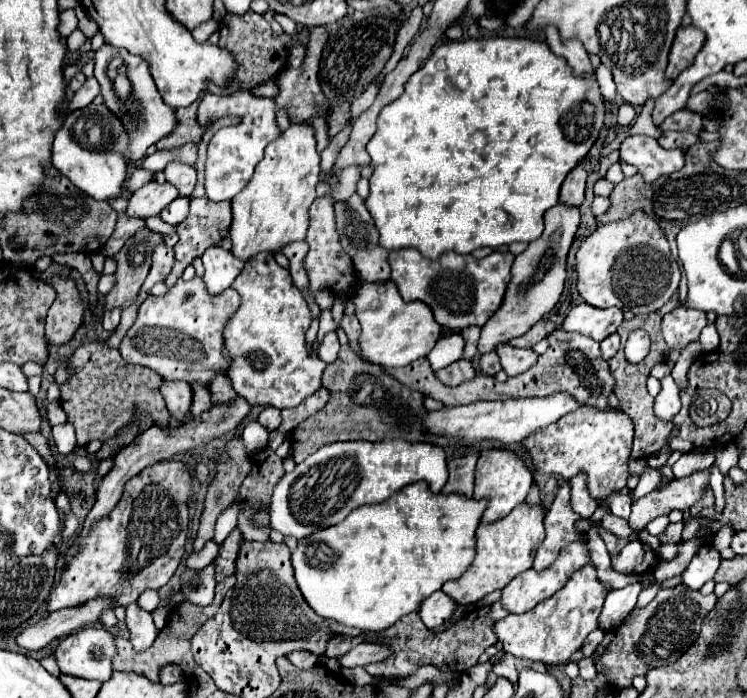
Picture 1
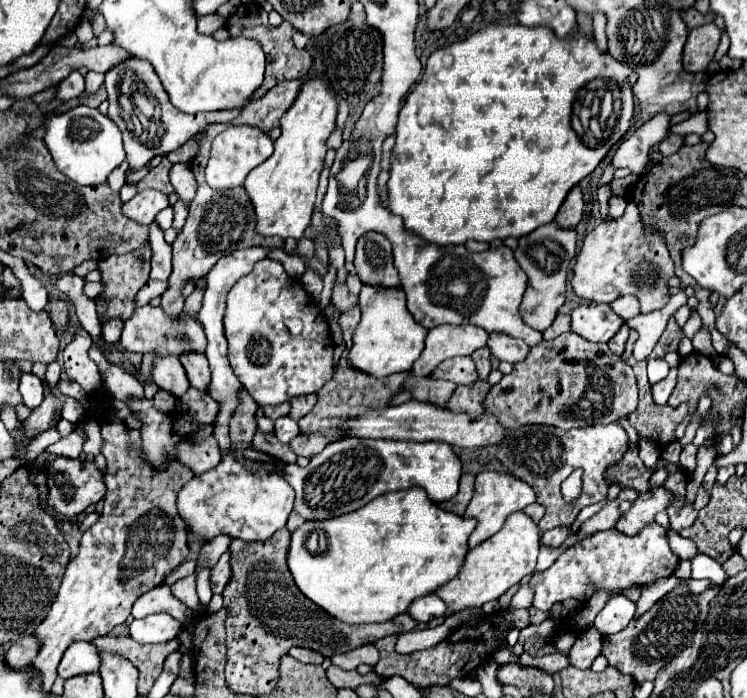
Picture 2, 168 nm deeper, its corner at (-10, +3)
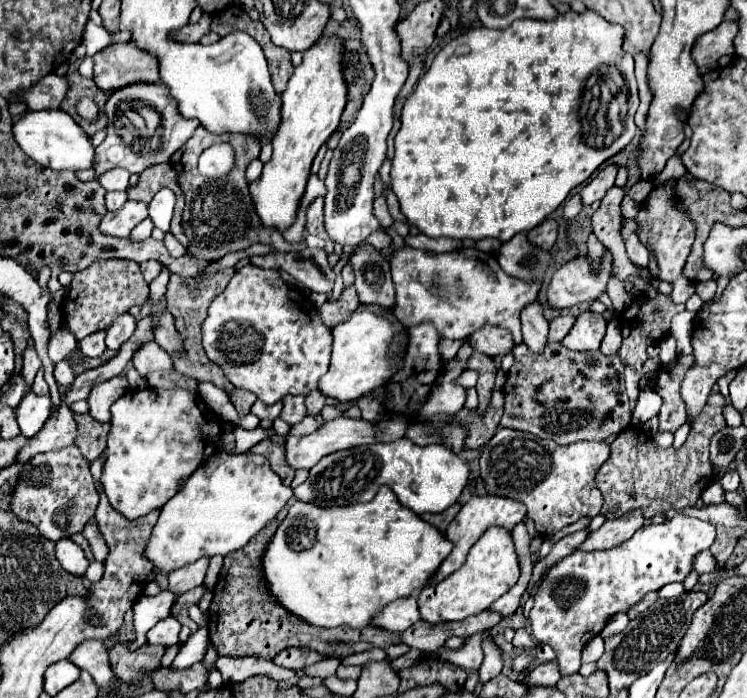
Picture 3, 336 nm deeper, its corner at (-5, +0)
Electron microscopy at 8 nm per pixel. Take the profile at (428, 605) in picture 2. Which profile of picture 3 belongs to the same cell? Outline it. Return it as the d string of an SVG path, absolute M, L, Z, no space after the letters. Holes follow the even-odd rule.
M410 595L386 605L382 613L372 621L372 625L386 627L388 631L406 631L420 619L416 597Z

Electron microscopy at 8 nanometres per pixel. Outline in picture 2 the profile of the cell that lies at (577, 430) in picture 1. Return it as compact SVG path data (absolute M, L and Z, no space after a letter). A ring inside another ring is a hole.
M617 422L607 426L597 424L597 426L573 428L573 430L531 424L505 432L505 438L499 442L497 460L505 466L507 474L523 480L535 490L537 502L547 510L539 522L539 528L545 532L557 526L571 526L581 508L605 500L609 486L603 474L609 464L619 462L623 458L623 454L627 452L627 444L629 444L627 432ZM577 468L583 470L581 494L577 500L561 504L561 482Z

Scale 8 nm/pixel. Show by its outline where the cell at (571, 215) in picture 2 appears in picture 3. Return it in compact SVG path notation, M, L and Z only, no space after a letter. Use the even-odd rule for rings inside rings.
M546 219L542 225L528 233L528 239L542 249L552 249L558 239L558 223L554 219Z

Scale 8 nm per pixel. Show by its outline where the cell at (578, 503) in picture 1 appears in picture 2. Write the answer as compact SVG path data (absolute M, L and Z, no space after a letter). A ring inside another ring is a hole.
M671 530L669 534L671 534L671 536L669 536L671 550L673 550L681 560L693 560L693 558L699 554L699 550L695 548L695 544L691 544L691 540L679 536L679 534L673 532L673 530Z

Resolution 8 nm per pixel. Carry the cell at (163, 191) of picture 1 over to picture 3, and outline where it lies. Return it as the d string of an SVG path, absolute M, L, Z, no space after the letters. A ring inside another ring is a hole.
M126 201L118 211L106 213L102 219L102 233L114 237L128 237L132 229L148 217L148 203Z

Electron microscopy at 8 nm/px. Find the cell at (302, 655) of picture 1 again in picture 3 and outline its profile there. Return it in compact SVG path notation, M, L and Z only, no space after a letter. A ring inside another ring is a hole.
M292 647L292 649L284 649L276 655L276 665L280 667L288 667L288 669L304 669L304 667L310 667L314 661L322 659L316 651L310 651L310 649L298 649L298 647Z

